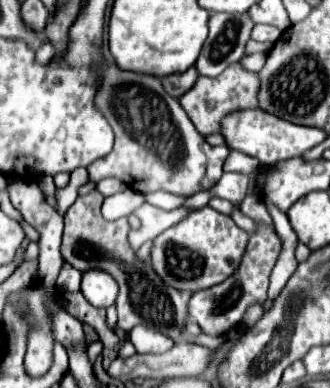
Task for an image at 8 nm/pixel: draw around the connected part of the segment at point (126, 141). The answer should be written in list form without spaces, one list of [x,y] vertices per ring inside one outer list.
[[[108,61],[108,69],[104,71],[96,95],[96,105],[112,125],[116,139],[110,155],[88,165],[90,183],[116,177],[140,193],[162,189],[174,195],[190,197],[198,191],[210,189],[222,177],[228,147],[208,145],[182,111],[178,99],[170,97],[162,89],[158,77],[122,71],[116,63]]]

